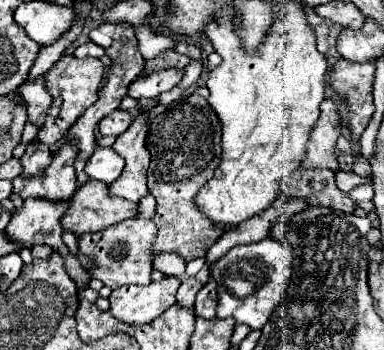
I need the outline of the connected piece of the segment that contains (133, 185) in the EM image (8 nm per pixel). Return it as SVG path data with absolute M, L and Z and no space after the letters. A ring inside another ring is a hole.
M137 116L133 124L127 128L127 132L123 132L111 146L125 160L123 174L109 186L111 196L121 196L129 202L139 204L141 198L149 194L147 168L151 156L145 148L147 130L149 130L147 124L139 124L139 116Z

